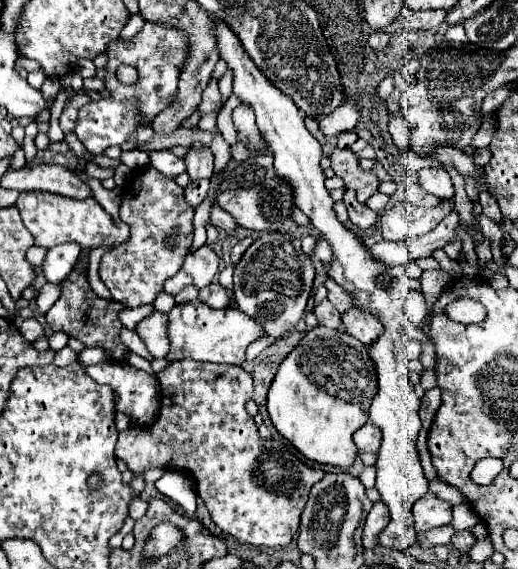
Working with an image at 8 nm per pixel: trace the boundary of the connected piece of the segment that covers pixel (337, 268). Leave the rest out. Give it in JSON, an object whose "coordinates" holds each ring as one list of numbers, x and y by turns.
{"coordinates":[[212,17,212,23,214,23,212,31,216,37,220,59,226,61,228,69,234,75,234,95,242,103,254,109,258,131,266,139,274,155,276,177,286,181,292,187,294,207,302,209,310,217,312,225,324,235,324,239,332,247,332,263,328,265,328,277,334,279,352,297,354,307,360,307,364,313,374,315,384,325,384,331,380,333,380,337,368,347,370,359,378,373,378,393,370,405,370,419,384,433,382,447,378,451,378,461,376,461,376,469,378,469,376,489,380,491,382,501,390,509,390,523,378,535,378,545,404,551,412,543,416,543,416,531,412,525,412,505,418,497,422,497,428,491,428,479,424,477,420,457,416,451,416,437,420,431,420,417,418,417,420,399,410,383,410,377,408,377,410,359,404,353,404,347,410,341,406,335,406,327,410,321,404,313,404,303,412,291,410,277,406,275,404,267,392,267,374,259,370,251,360,243,360,239,338,221,332,209,334,201,328,189,324,187,324,181,326,181,324,171,320,169,322,145,304,127,304,119,298,107,288,95,282,95,282,91,278,91,266,79,266,75,262,75,262,71,252,63,246,49,242,49,242,43,236,37,236,33,230,27,226,27,224,21]]}

